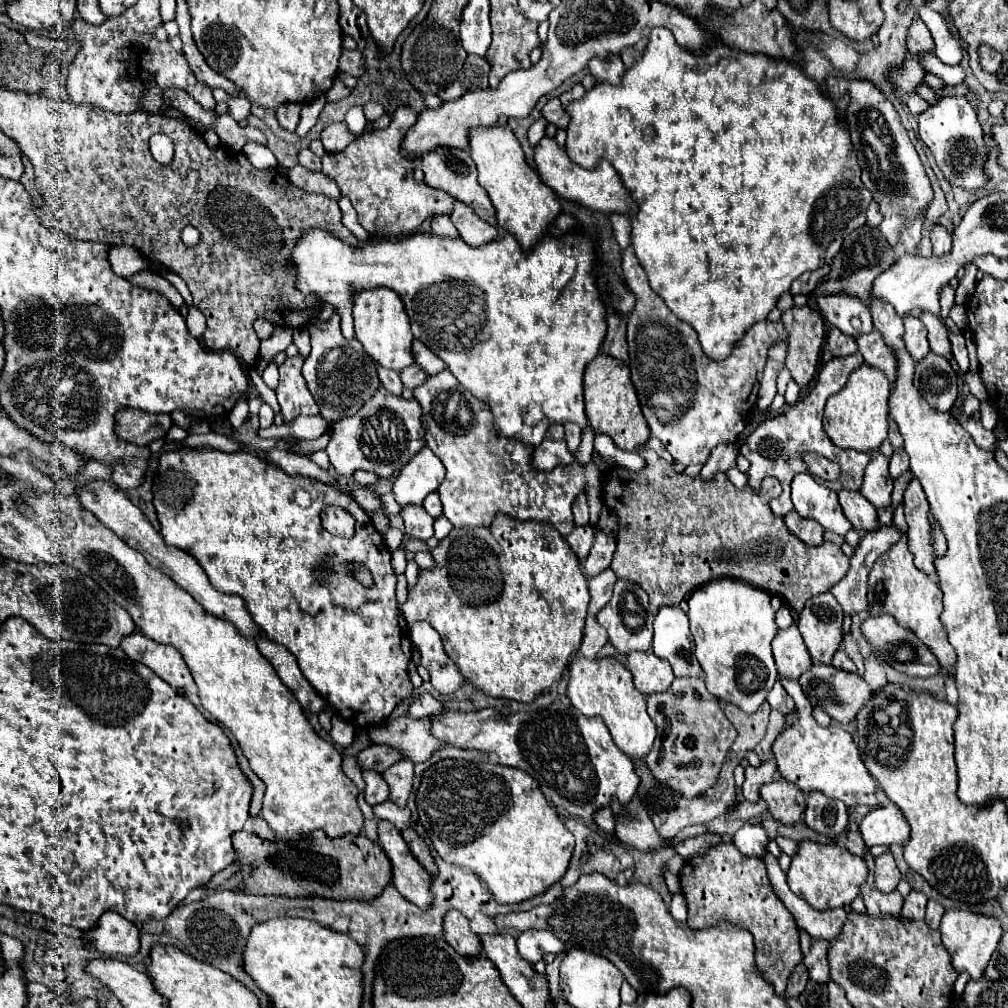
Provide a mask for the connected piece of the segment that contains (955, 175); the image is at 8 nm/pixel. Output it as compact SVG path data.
M942 98L936 104L932 104L926 112L918 118L920 126L920 140L928 146L932 152L938 168L942 170L944 178L952 186L960 186L966 190L978 190L988 184L988 174L984 172L984 162L988 158L988 146L984 142L984 132L978 122L978 114L974 106L966 98Z

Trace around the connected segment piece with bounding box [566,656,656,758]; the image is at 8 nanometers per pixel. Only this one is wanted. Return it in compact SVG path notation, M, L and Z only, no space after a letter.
M612 656L594 660L576 658L570 664L566 696L584 716L600 716L606 722L616 746L620 746L620 750L624 750L628 756L644 758L650 752L656 738L656 726L646 712L644 696L632 684L632 672L620 660Z

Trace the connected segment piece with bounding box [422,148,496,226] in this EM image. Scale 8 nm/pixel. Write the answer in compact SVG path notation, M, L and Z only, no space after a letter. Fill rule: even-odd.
M436 148L436 150L422 156L422 170L424 170L424 182L428 186L440 188L440 190L452 194L452 198L456 198L456 200L464 202L466 206L470 206L482 220L496 226L496 210L494 210L494 206L488 198L488 192L478 184L476 166L474 166L474 162L472 162L472 158L466 150Z

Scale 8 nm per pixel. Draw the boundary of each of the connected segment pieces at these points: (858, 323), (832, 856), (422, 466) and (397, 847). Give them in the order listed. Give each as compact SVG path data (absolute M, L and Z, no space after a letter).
M820 294L816 298L818 308L826 322L840 328L844 334L868 334L872 332L870 308L850 294Z
M804 840L798 844L798 854L792 858L788 870L788 886L812 908L828 910L850 904L860 894L860 884L866 882L866 876L868 876L866 862L860 856L852 854L846 846Z
M424 446L398 474L394 482L394 494L400 506L422 504L422 500L434 492L444 480L444 464L440 458Z
M380 820L378 824L378 844L384 848L392 862L392 884L396 890L414 902L418 908L430 908L432 906L432 874L428 874L420 862L412 856L408 850L408 844L404 842L402 834L394 824Z

